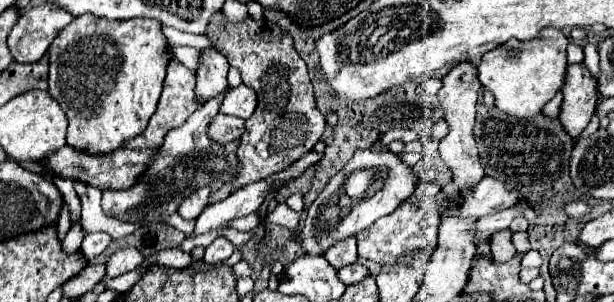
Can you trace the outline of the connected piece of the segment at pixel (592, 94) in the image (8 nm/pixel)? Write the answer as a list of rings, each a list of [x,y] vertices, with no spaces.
[[[584,62],[568,66],[562,94],[564,100],[560,106],[560,122],[564,130],[576,138],[588,126],[598,102],[596,80]]]

